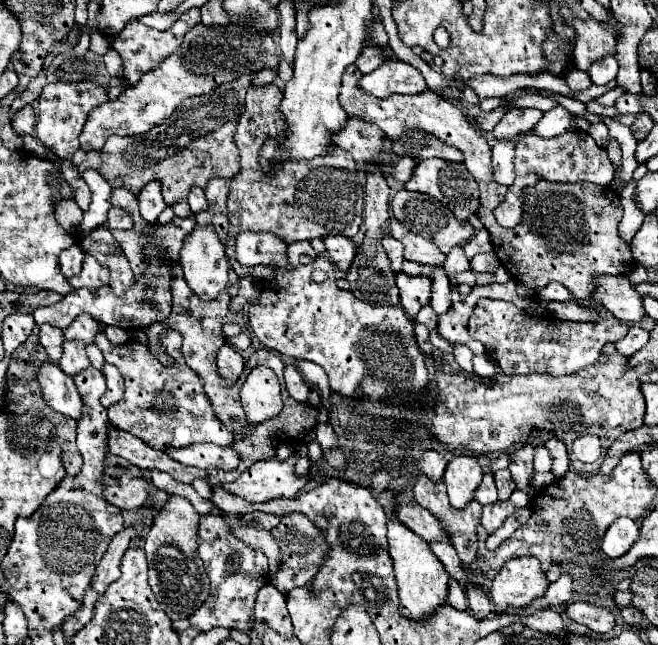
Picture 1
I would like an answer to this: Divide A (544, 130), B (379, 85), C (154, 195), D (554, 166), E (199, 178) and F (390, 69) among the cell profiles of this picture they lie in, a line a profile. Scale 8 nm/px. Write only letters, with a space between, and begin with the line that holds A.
A
B F
C
D
E

